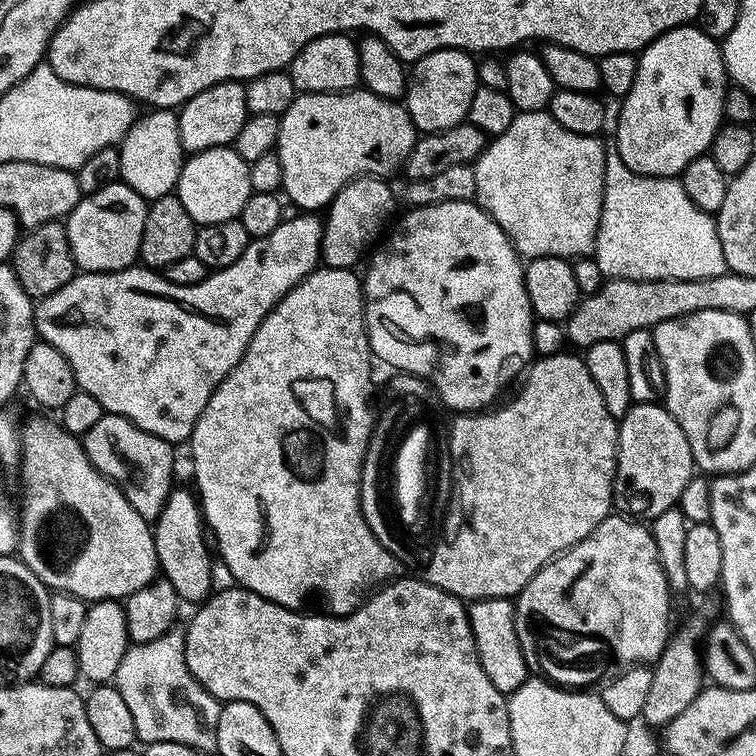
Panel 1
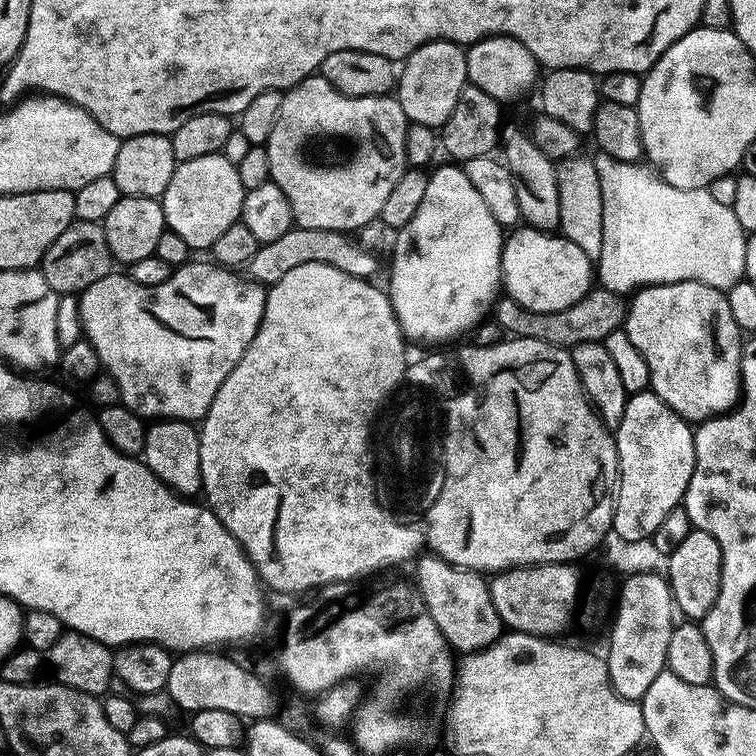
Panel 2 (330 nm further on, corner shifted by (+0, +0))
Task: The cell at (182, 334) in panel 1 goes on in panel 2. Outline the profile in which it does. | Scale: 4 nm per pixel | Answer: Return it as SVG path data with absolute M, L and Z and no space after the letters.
M186 263L158 286L142 286L114 270L79 293L83 335L98 350L101 369L118 382L120 403L141 418L203 421L214 402L214 394L222 390L222 382L230 378L230 370L238 366L246 346L256 339L258 326L264 322L265 289L255 280L207 263Z

